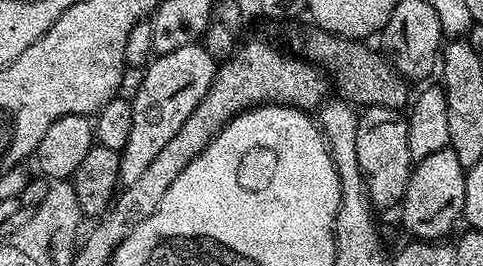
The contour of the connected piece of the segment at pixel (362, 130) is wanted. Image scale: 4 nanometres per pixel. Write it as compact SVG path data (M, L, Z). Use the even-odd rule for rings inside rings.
M370 106L357 117L356 123L358 168L368 189L368 199L377 211L384 210L387 206L395 207L403 199L414 165L414 159L410 156L407 117L400 110Z

